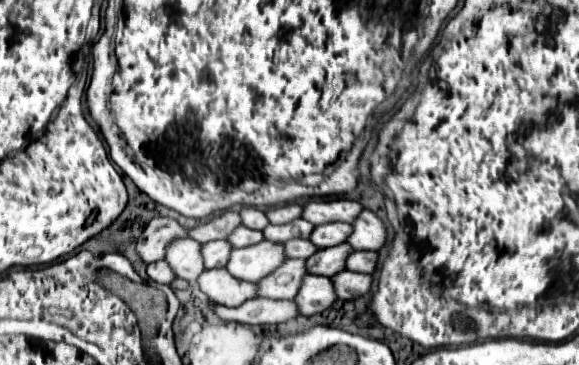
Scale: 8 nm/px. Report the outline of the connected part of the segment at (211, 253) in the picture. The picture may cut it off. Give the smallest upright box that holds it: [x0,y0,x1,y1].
[202,240,232,268]

